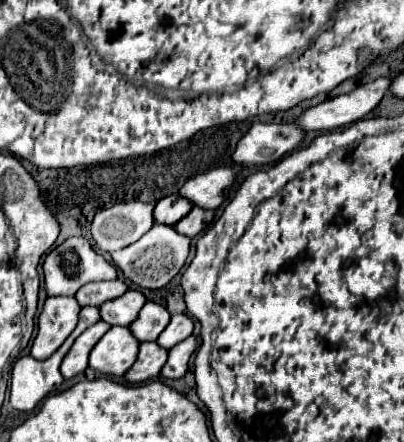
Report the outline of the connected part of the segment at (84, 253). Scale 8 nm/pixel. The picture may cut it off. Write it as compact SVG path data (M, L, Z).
M71 237L45 257L43 275L47 295L75 295L87 283L117 279L117 267L105 261L105 257L101 257L85 237Z

